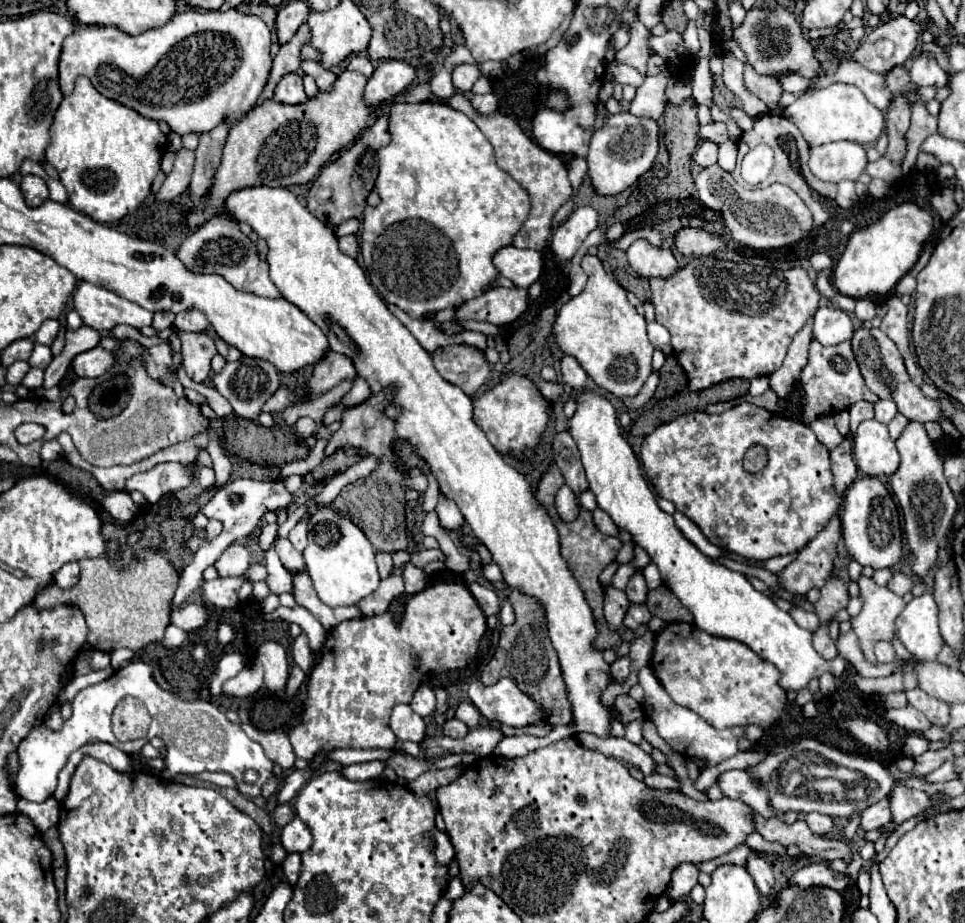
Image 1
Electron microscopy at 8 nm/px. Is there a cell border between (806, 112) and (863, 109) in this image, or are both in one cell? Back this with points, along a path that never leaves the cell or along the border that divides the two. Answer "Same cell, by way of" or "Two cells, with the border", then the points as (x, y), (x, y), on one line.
Same cell, by way of (834, 106)

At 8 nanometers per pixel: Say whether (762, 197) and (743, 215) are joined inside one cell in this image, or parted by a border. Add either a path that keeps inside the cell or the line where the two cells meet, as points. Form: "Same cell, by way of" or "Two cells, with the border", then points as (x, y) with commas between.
Same cell, by way of (757, 211)

